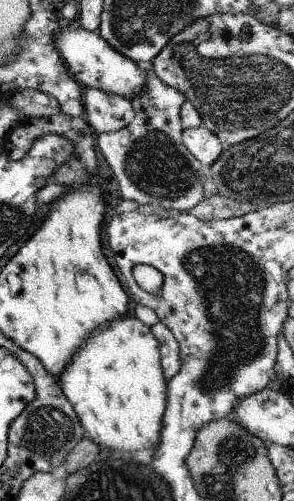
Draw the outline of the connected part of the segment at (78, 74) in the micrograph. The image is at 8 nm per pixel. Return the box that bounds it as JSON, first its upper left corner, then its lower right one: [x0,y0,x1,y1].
[54,26,145,100]

